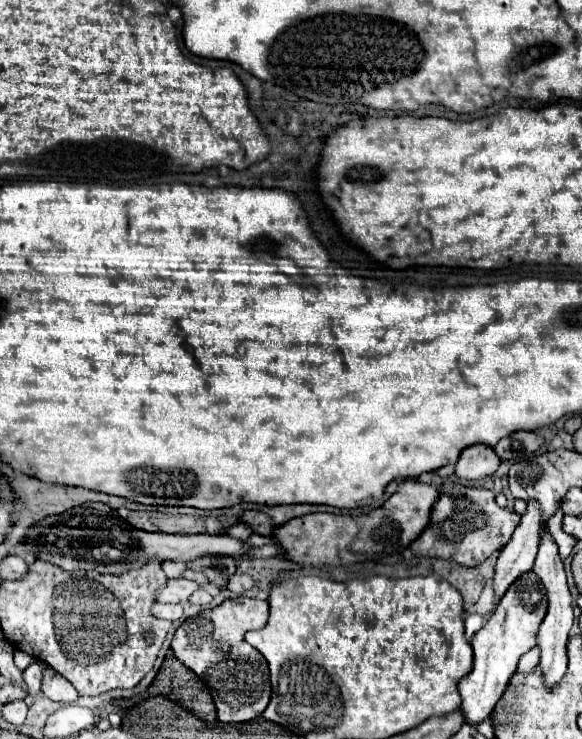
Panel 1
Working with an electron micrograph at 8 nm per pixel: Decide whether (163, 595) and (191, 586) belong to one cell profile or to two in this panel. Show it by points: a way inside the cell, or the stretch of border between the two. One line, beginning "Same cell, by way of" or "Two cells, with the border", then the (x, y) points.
Same cell, by way of (177, 592)

